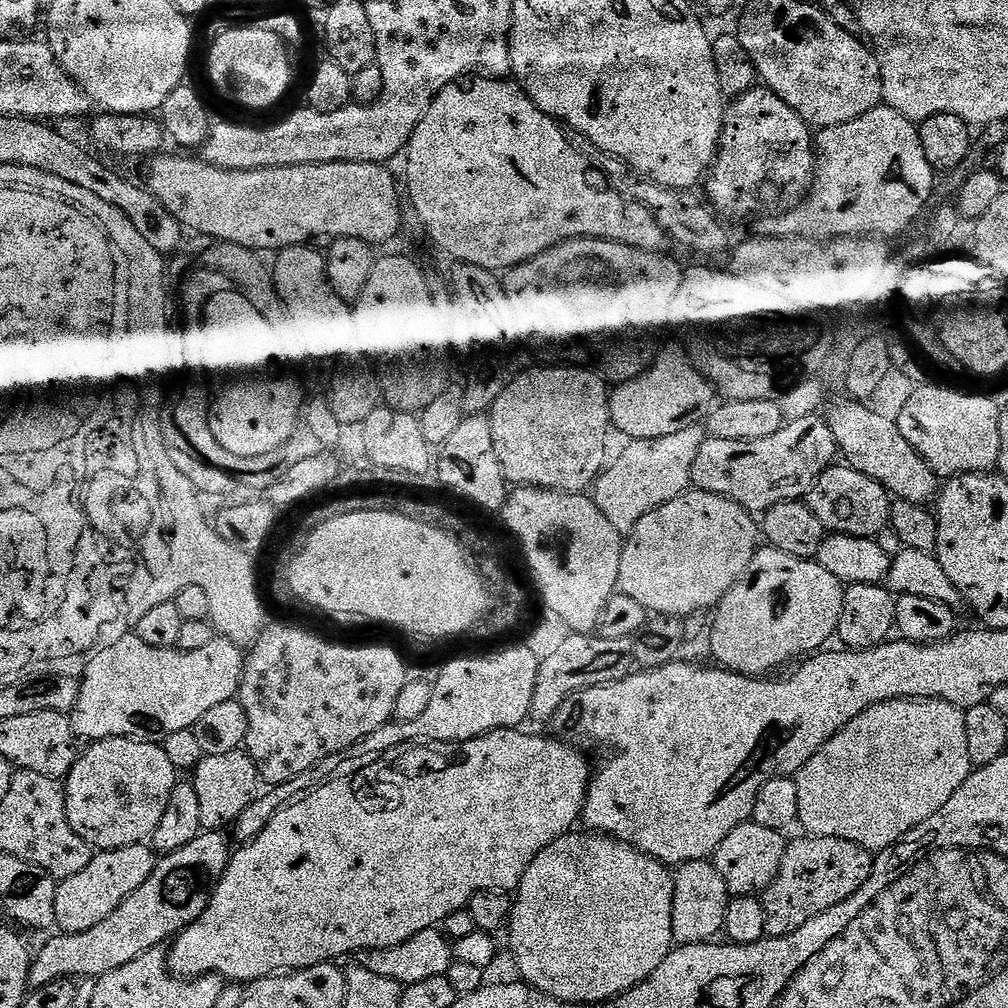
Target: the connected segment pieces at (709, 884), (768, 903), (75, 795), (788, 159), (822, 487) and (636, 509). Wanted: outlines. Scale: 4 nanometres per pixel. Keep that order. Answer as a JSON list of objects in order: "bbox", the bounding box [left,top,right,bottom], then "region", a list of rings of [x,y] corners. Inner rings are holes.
[{"bbox":[672,860,730,945],"region":[[[694,860],[675,869],[674,906],[672,907],[672,938],[677,945],[707,944],[723,933],[726,922],[726,906],[730,893],[722,874],[718,874],[715,863]]]},{"bbox":[762,835,873,937],"region":[[[801,835],[801,840],[796,840],[787,845],[782,858],[782,866],[770,882],[770,886],[762,893],[764,909],[766,910],[766,933],[769,937],[789,936],[794,930],[806,926],[818,914],[838,906],[846,898],[850,898],[870,878],[872,873],[873,853],[867,852],[861,844],[855,844],[842,838],[833,836]]]},{"bbox":[64,736,178,850],"region":[[[126,736],[97,740],[87,747],[64,784],[70,826],[96,850],[125,848],[151,841],[158,822],[162,822],[162,814],[166,814],[166,802],[170,802],[170,794],[178,783],[177,770],[170,766],[170,758],[166,758],[163,747],[156,742],[133,740]]]},{"bbox":[706,86,818,220],"region":[[[764,86],[735,97],[733,104],[727,109],[720,150],[706,180],[711,207],[732,220],[796,207],[805,199],[818,167],[813,129]]]},{"bbox":[806,466,893,538],"region":[[[847,466],[836,467],[828,467],[816,479],[806,497],[808,509],[829,533],[875,538],[880,530],[889,527],[888,515],[892,513],[893,497],[881,484],[874,482],[874,478]]]},{"bbox":[594,424,705,534],"region":[[[695,424],[686,430],[678,430],[678,434],[662,434],[662,438],[628,440],[620,457],[605,467],[594,485],[596,504],[614,529],[621,534],[632,532],[646,514],[689,491],[694,458],[698,458],[698,450],[702,450],[705,439],[705,429]]]}]

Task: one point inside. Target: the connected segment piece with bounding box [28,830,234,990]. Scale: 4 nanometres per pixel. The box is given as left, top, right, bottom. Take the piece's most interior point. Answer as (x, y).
(179, 889)

